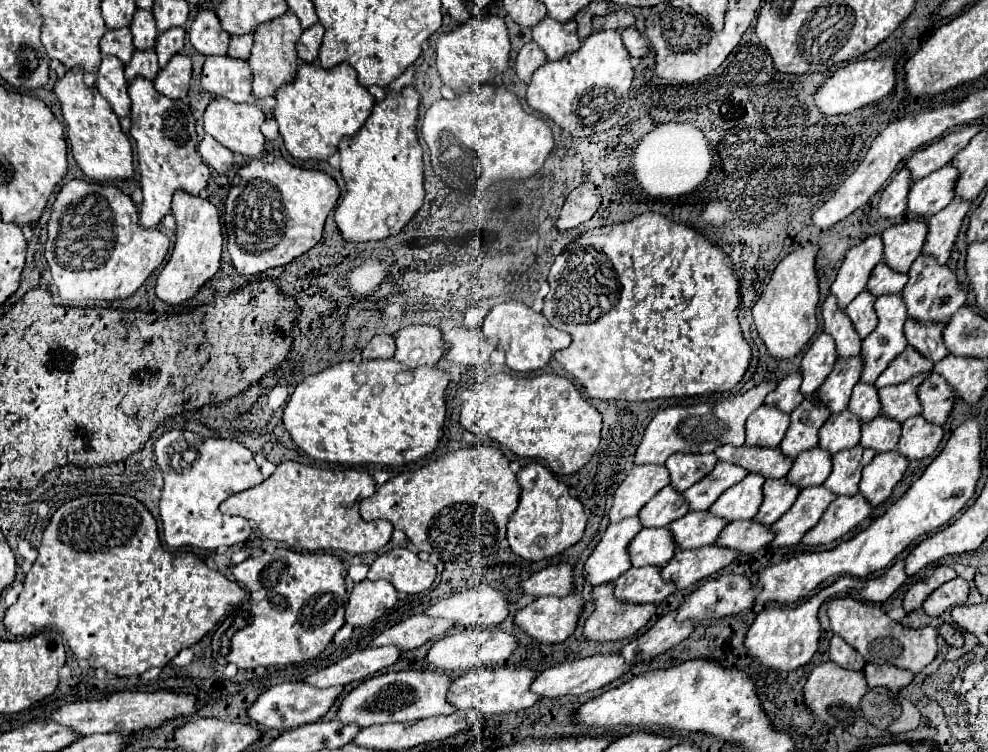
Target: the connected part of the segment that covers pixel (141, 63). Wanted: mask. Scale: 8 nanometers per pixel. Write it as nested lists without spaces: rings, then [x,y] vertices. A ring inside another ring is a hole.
[[[136,50],[132,54],[132,60],[126,64],[126,80],[128,82],[136,76],[154,80],[156,72],[158,72],[158,60],[156,60],[154,50]]]

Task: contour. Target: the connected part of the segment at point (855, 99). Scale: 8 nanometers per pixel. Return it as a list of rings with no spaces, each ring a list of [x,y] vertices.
[[[876,58],[876,60],[856,60],[848,62],[846,66],[838,68],[816,92],[814,92],[814,106],[822,114],[846,114],[854,112],[862,106],[868,106],[894,88],[896,74],[894,74],[894,60],[896,58]]]

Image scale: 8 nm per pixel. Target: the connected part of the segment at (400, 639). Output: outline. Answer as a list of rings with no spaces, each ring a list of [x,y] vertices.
[[[416,614],[416,616],[406,618],[404,622],[398,622],[390,630],[378,634],[368,644],[368,648],[378,648],[378,646],[392,644],[400,652],[408,652],[408,650],[414,650],[414,648],[422,646],[428,640],[440,638],[450,628],[452,628],[452,624],[448,624],[448,620],[432,620],[424,614]]]

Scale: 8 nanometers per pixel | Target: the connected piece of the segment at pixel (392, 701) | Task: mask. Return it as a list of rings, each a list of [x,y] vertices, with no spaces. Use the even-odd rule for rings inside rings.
[[[408,670],[408,672],[386,672],[380,676],[372,676],[362,680],[350,694],[344,696],[340,708],[336,712],[342,724],[356,724],[358,728],[386,724],[386,722],[416,722],[430,716],[448,716],[456,712],[446,702],[446,692],[452,684],[452,678],[444,672],[436,670]]]

